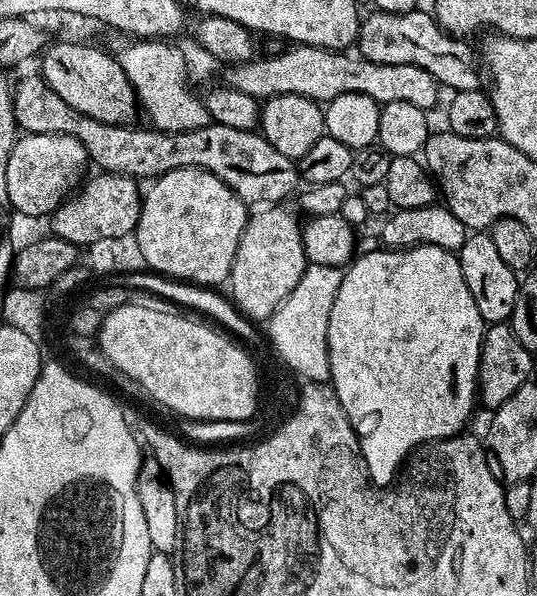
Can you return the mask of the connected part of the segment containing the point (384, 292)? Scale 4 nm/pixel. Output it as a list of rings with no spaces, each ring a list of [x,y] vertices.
[[[415,245],[400,251],[381,252],[385,253],[363,254],[362,252],[344,270],[339,295],[335,295],[335,303],[331,307],[331,315],[327,323],[329,381],[333,390],[339,395],[339,403],[343,403],[343,411],[357,436],[357,442],[361,448],[361,460],[365,462],[368,480],[377,487],[388,485],[391,479],[396,478],[405,458],[418,445],[423,445],[427,441],[438,441],[440,437],[456,437],[468,426],[465,424],[473,413],[473,401],[475,405],[478,400],[477,372],[481,358],[481,344],[487,328],[487,322],[479,315],[479,307],[475,307],[475,299],[471,299],[471,291],[467,291],[467,283],[463,279],[463,271],[461,264],[457,262],[456,252],[440,249],[434,245]]]

